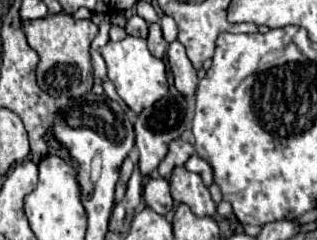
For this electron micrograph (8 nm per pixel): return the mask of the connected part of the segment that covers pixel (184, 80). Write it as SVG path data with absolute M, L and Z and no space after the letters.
M178 40L170 42L170 46L168 46L168 66L172 70L176 88L184 96L192 96L196 92L198 76L196 76L196 70L186 56L186 48Z

